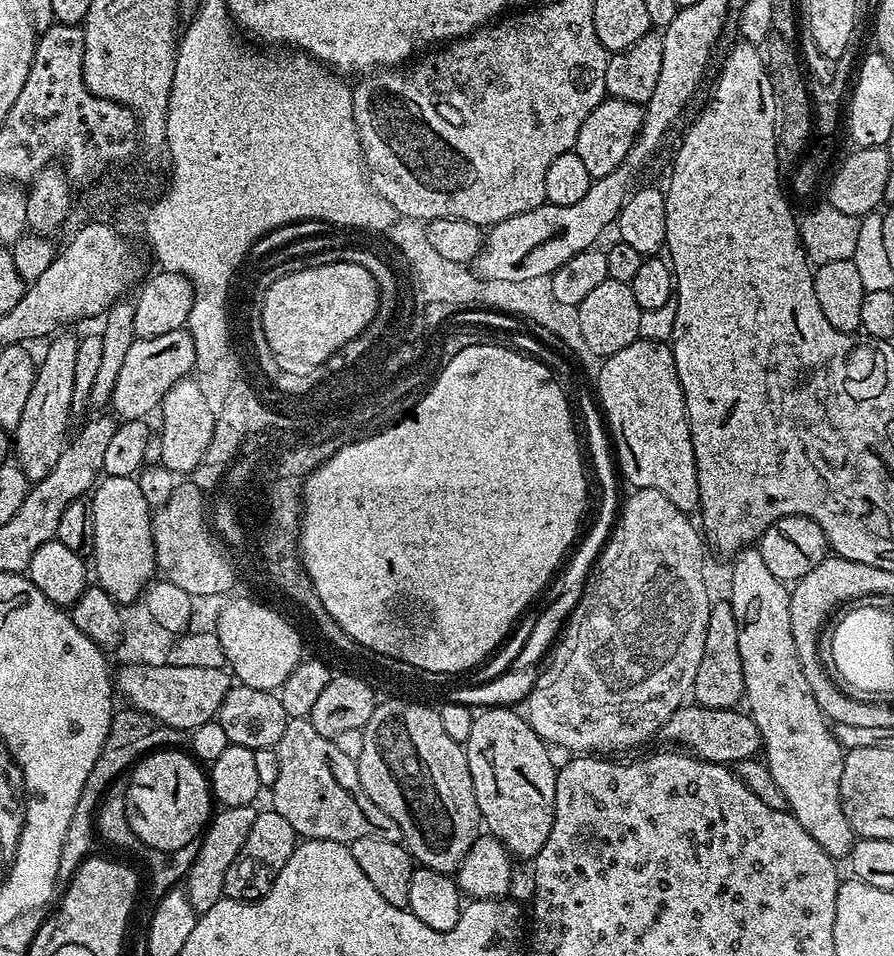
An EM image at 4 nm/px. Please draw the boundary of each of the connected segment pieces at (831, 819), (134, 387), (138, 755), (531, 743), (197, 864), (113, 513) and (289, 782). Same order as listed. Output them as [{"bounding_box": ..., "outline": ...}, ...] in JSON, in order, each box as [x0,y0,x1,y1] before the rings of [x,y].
[{"bounding_box":[730,546,854,858],"outline":[[[749,546],[735,553],[732,564],[732,596],[730,603],[736,633],[738,634],[738,654],[742,662],[744,675],[744,700],[752,721],[758,726],[762,759],[767,764],[778,790],[782,790],[782,798],[786,798],[788,811],[822,846],[822,850],[833,858],[851,857],[854,833],[846,814],[840,805],[840,783],[842,782],[842,766],[845,749],[836,741],[833,725],[825,720],[822,710],[818,710],[818,702],[814,702],[814,694],[810,690],[810,682],[806,682],[806,674],[802,662],[798,658],[798,646],[794,646],[794,630],[790,630],[790,598],[789,585],[770,574],[766,562],[762,562],[759,547]]]},{"bounding_box":[111,327,196,422],"outline":[[[187,327],[170,330],[170,334],[158,334],[158,338],[133,339],[130,351],[123,359],[118,380],[114,384],[111,411],[124,422],[148,418],[151,412],[153,415],[159,409],[160,403],[164,401],[164,395],[179,380],[185,379],[191,373],[188,371],[195,368],[196,347]]]},{"bounding_box":[58,706,181,881],"outline":[[[124,706],[121,712],[120,709],[113,711],[112,727],[108,730],[102,752],[98,754],[98,762],[94,762],[94,770],[90,770],[86,784],[82,786],[82,798],[78,798],[78,806],[74,806],[74,818],[70,818],[66,842],[62,842],[62,854],[58,858],[58,874],[61,881],[71,880],[81,862],[87,860],[93,851],[92,836],[94,840],[94,821],[96,809],[100,806],[100,797],[120,775],[123,777],[141,758],[165,746],[179,745],[176,743],[179,742],[180,736],[181,733],[177,729],[166,726],[162,721],[134,707]]]},{"bounding_box":[466,708,557,861],"outline":[[[486,708],[477,715],[473,728],[470,730],[470,738],[466,745],[468,754],[468,765],[470,766],[470,778],[474,782],[474,798],[478,802],[478,810],[482,817],[482,824],[491,835],[497,840],[501,840],[504,847],[512,853],[513,857],[531,861],[542,850],[542,846],[546,846],[546,838],[550,838],[550,826],[554,826],[554,794],[556,793],[556,773],[557,765],[552,765],[552,756],[549,745],[545,744],[543,738],[536,733],[528,724],[527,719],[523,715],[520,716],[519,711],[512,708]]]},{"bounding_box":[184,804,257,914],"outline":[[[249,804],[238,807],[223,807],[209,819],[200,838],[199,852],[195,856],[195,862],[191,864],[191,869],[184,882],[185,892],[198,914],[210,910],[216,901],[223,899],[225,876],[229,869],[235,865],[244,849],[257,811],[255,805]]]},{"bounding_box":[90,476,157,606],"outline":[[[104,476],[95,485],[90,496],[96,556],[94,576],[99,587],[105,588],[112,599],[127,606],[141,599],[146,585],[157,575],[156,551],[152,537],[152,518],[146,498],[142,498],[140,482],[136,476]]]},{"bounding_box":[270,718,404,846],"outline":[[[307,718],[289,719],[282,738],[275,746],[278,754],[278,782],[274,782],[270,789],[271,807],[282,814],[282,818],[286,818],[290,826],[294,826],[297,837],[304,840],[329,840],[349,846],[358,838],[371,836],[382,838],[385,842],[403,841],[404,835],[402,830],[398,830],[398,822],[394,822],[394,818],[390,818],[386,810],[374,806],[366,790],[362,790],[355,759],[351,755],[348,757],[336,744],[339,743],[335,739],[318,734],[318,730],[314,730]]]}]

